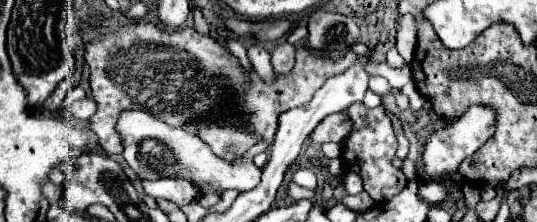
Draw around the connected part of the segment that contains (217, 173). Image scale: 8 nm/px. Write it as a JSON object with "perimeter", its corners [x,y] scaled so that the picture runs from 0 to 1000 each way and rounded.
{"perimeter":[[[229,495],[218,541],[218,595],[229,631],[229,712],[263,802],[326,793],[363,829],[374,865],[408,865],[441,847],[449,865],[471,856],[486,811],[486,766],[456,694],[449,721],[419,730],[404,712],[393,667],[367,613],[341,577],[318,577],[266,495]]]}

